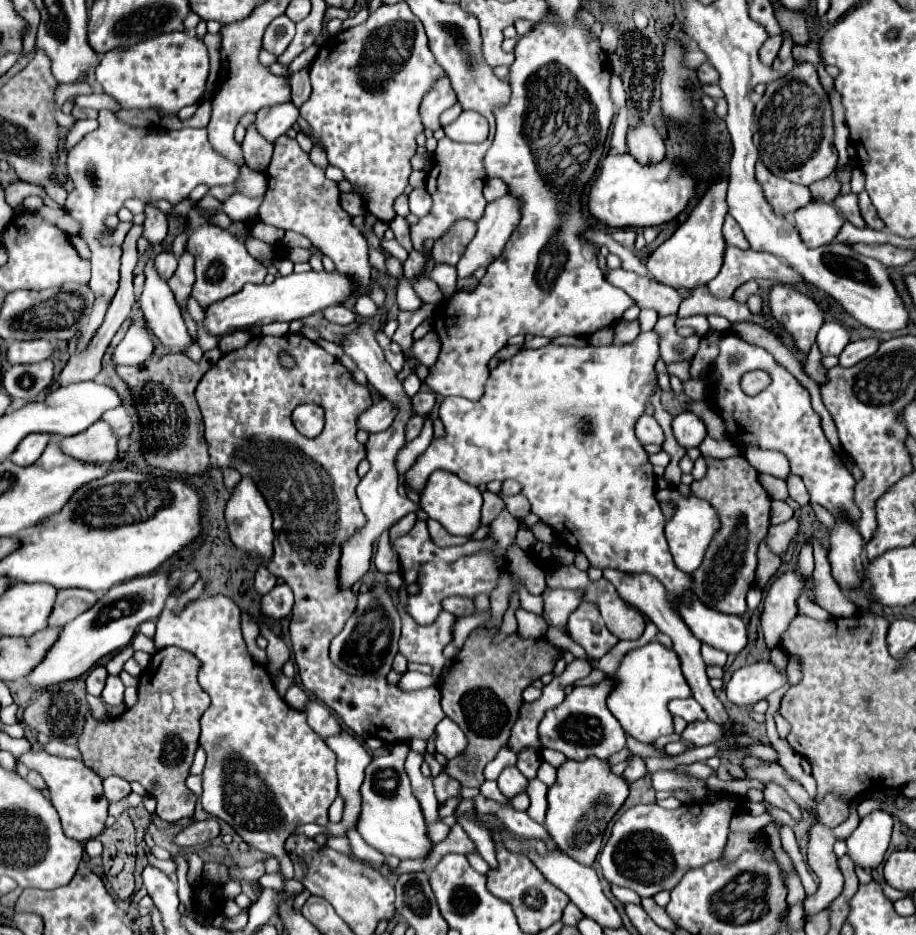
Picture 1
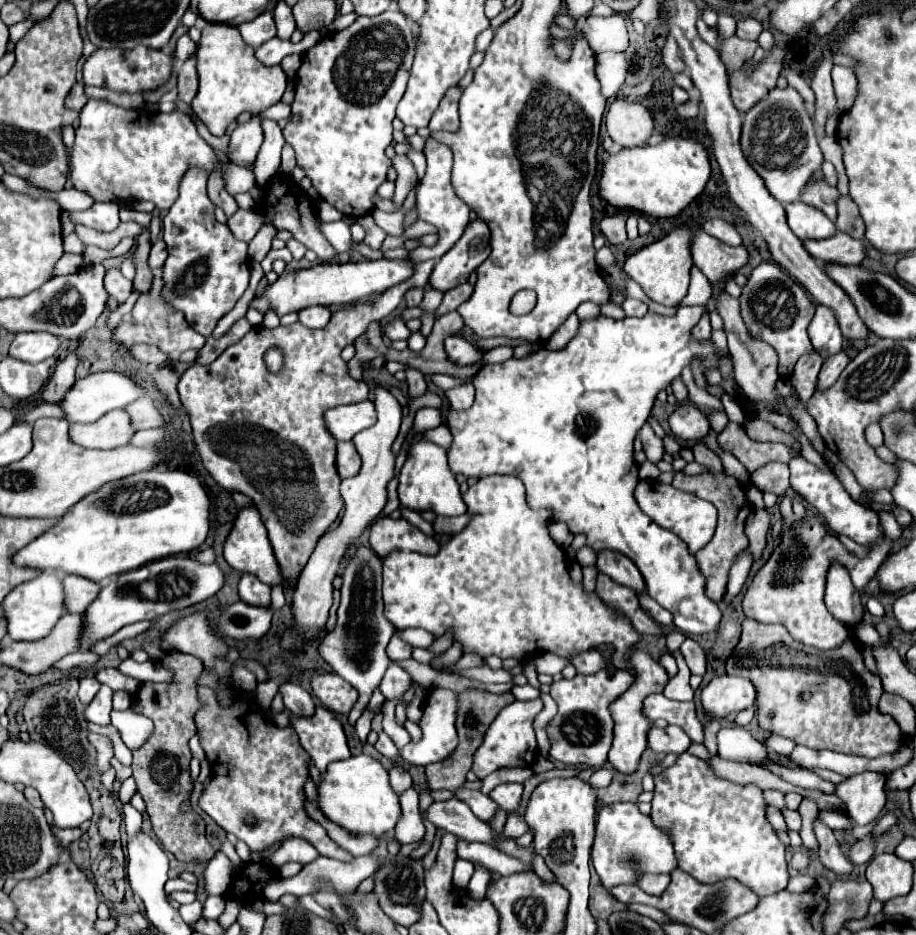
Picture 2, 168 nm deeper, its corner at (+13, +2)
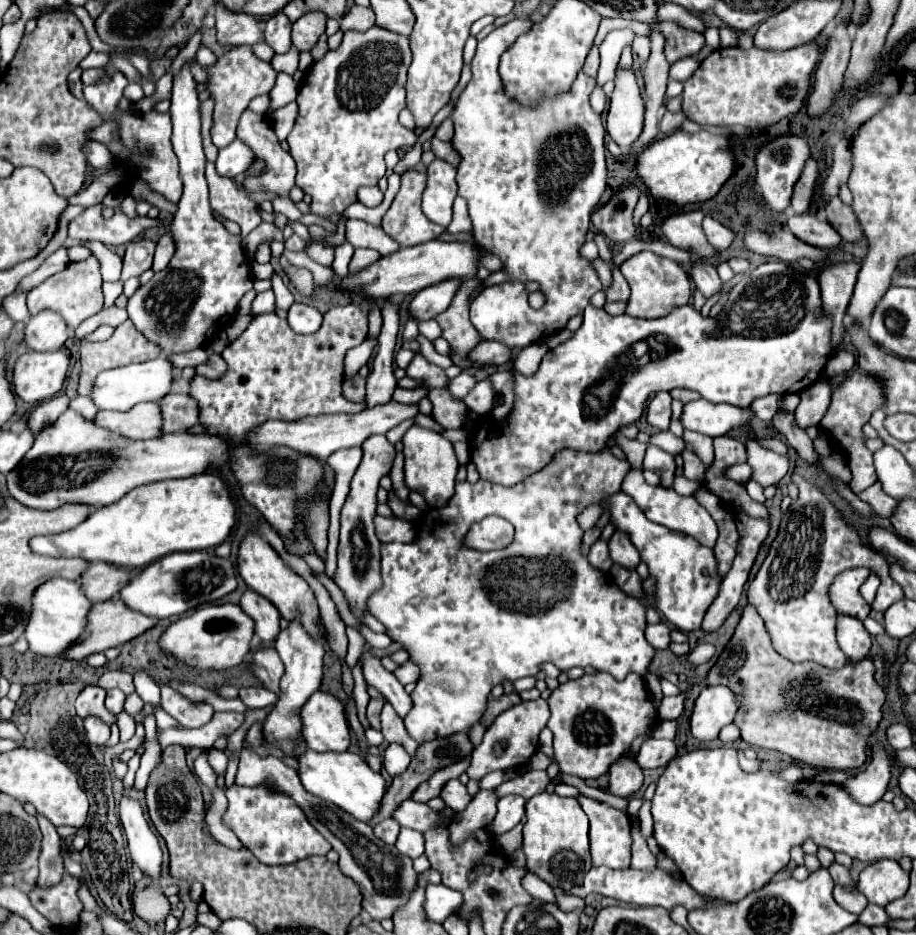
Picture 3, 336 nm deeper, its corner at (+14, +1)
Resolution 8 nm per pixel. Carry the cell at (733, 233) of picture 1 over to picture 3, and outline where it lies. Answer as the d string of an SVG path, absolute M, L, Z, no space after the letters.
M706 217L706 219L704 219L704 233L706 233L710 245L714 245L714 247L720 249L720 251L722 251L722 249L728 249L730 243L734 241L734 237L736 237L726 225L718 223L718 221L712 219L712 217Z

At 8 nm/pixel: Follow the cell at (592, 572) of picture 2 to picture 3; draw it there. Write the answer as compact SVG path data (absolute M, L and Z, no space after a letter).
M596 541L596 543L590 547L588 563L590 563L594 569L598 569L598 571L604 571L604 573L610 571L612 561L610 561L610 557L608 557L608 543L606 543L606 541Z

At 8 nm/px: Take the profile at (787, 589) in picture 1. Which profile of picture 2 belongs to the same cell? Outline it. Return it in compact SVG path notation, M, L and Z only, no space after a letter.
M807 514L803 520L795 520L791 528L783 530L781 544L771 552L765 566L751 580L743 596L745 616L765 624L781 624L805 646L819 650L839 648L847 638L843 638L841 622L835 622L823 604L827 570L833 562L851 568L853 554L817 516Z

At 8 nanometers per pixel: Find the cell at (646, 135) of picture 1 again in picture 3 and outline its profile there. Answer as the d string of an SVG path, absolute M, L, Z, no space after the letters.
M618 71L616 87L610 95L608 107L608 135L620 147L632 147L632 143L640 137L644 127L644 101L640 97L640 89L634 77L634 71Z

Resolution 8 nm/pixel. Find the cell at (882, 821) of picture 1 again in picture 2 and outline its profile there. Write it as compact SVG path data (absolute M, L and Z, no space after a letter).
M867 772L845 778L835 786L835 796L841 798L855 824L865 826L877 818L885 806L885 780L883 774Z

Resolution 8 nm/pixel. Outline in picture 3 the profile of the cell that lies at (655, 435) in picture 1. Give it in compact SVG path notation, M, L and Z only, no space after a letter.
M648 445L646 457L644 457L644 469L658 473L660 479L662 479L662 485L670 487L672 477L674 477L674 469L676 469L674 457L670 453L666 453L664 449L656 447L656 445Z

